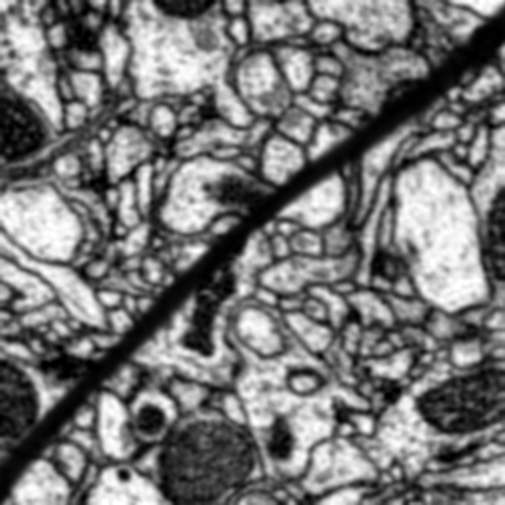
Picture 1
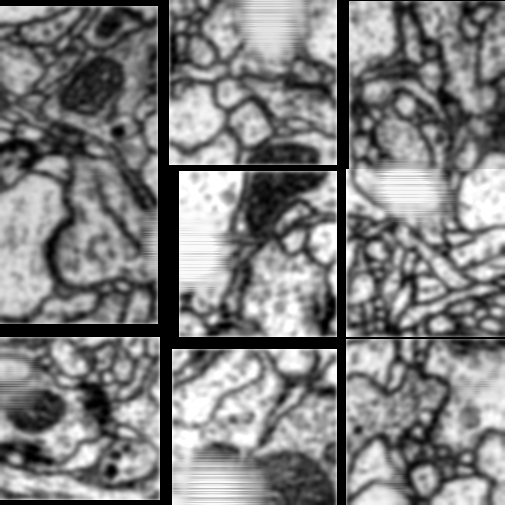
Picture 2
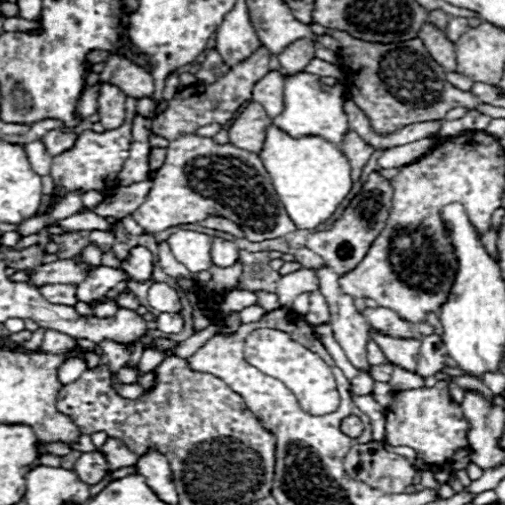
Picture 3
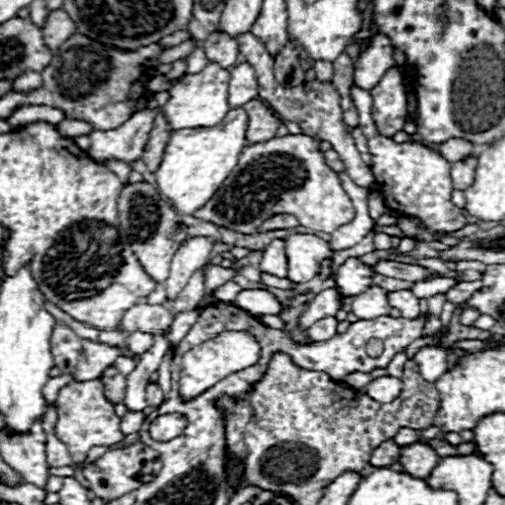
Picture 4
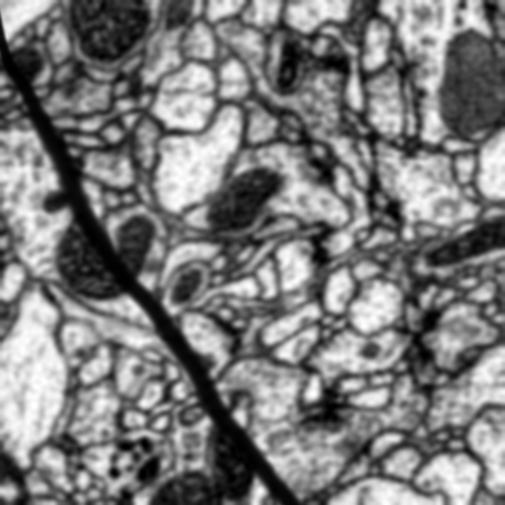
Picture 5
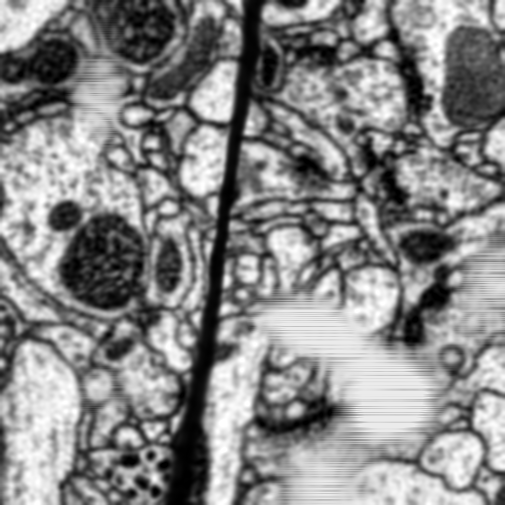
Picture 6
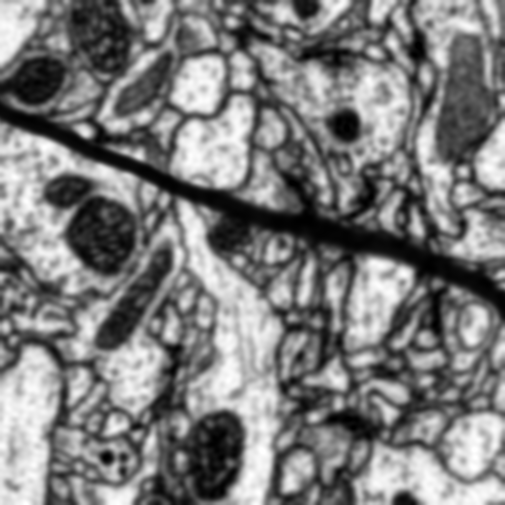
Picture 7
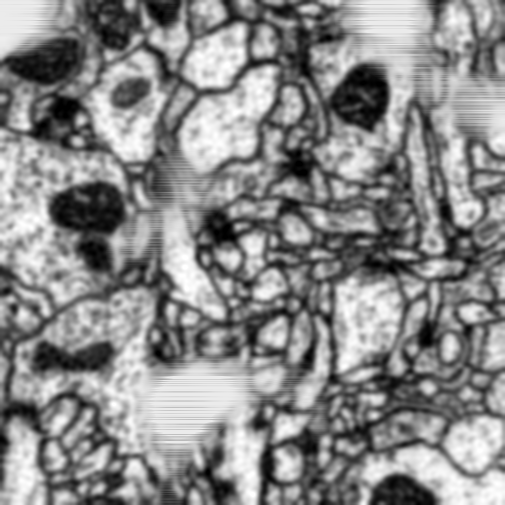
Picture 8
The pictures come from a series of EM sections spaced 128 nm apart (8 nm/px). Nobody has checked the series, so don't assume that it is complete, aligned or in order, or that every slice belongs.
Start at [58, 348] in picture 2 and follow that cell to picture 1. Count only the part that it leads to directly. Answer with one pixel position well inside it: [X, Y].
[393, 368]

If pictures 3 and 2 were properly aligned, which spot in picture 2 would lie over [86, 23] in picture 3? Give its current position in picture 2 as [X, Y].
[431, 20]

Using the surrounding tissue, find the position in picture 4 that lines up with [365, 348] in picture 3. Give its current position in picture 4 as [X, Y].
[140, 345]

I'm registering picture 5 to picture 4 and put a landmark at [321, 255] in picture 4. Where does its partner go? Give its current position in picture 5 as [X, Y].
[316, 259]

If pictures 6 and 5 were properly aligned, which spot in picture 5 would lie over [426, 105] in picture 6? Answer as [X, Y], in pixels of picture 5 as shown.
[427, 110]

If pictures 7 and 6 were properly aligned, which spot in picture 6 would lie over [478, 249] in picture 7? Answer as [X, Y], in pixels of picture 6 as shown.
[486, 212]

